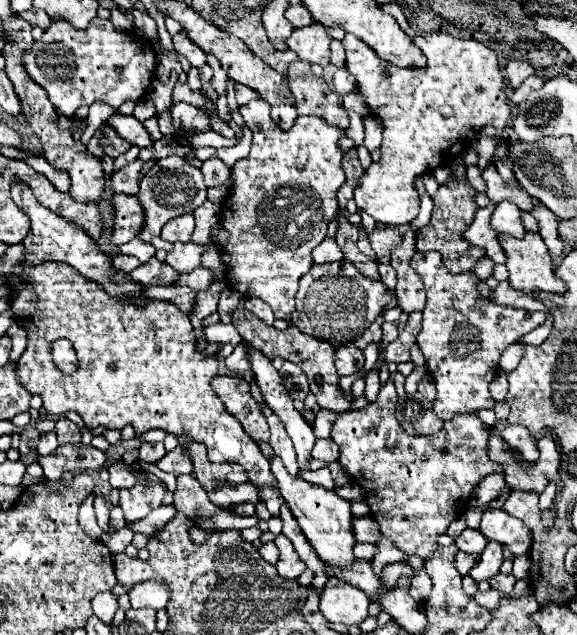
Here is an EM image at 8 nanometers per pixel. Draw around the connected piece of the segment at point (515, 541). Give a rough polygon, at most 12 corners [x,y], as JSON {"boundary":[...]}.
{"boundary":[[502,508],[484,512],[480,532],[508,546],[528,554],[532,530]]}

